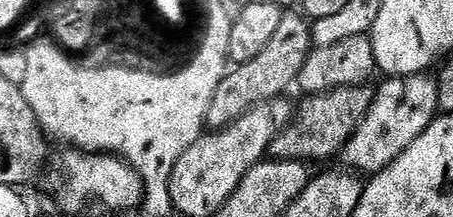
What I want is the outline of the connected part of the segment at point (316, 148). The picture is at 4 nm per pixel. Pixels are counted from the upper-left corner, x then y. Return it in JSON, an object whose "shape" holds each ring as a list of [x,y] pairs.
{"shape":[[[371,85],[347,86],[346,88],[334,88],[325,94],[309,94],[303,100],[304,103],[297,105],[291,124],[276,137],[274,144],[270,144],[269,155],[275,160],[294,160],[305,164],[312,162],[324,162],[327,158],[343,155],[346,144],[356,129],[362,124],[362,120],[370,112],[370,106],[374,104],[376,91]]]}

